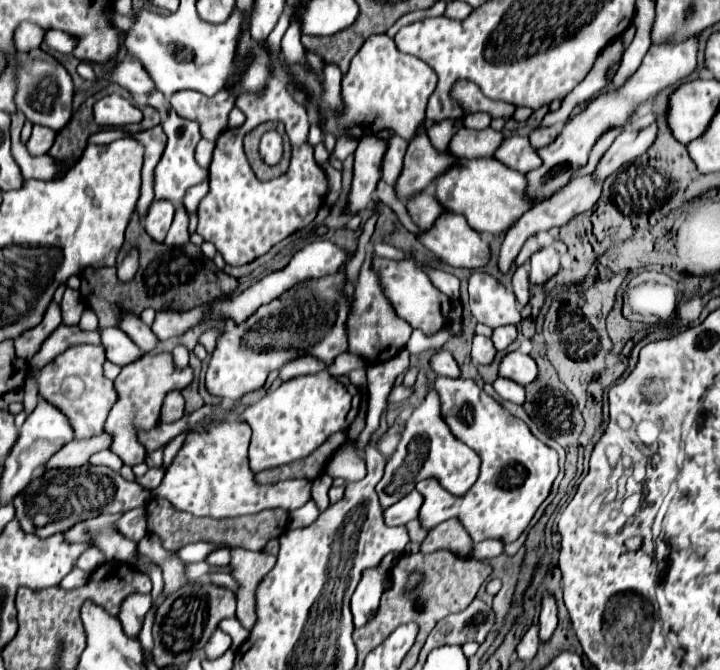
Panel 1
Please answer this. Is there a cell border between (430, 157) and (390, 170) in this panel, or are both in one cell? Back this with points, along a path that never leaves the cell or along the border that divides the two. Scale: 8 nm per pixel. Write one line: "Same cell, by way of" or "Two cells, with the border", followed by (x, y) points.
Two cells, with the border (394, 187), (394, 183), (396, 183), (398, 176), (400, 176), (400, 172), (404, 163), (404, 156), (406, 155), (406, 150), (408, 149), (408, 141)

